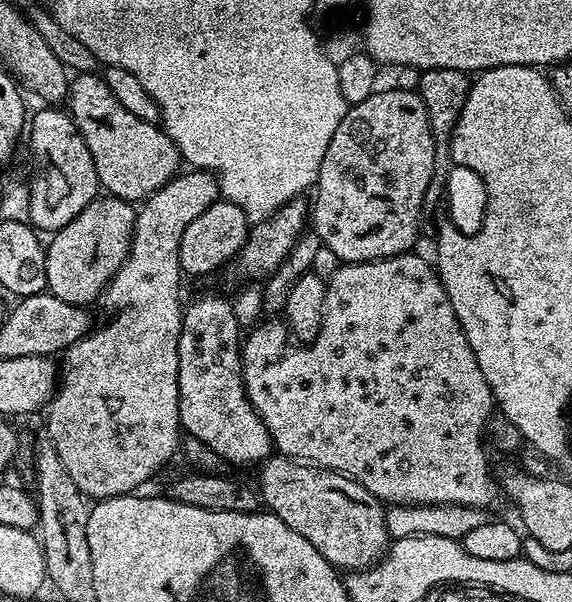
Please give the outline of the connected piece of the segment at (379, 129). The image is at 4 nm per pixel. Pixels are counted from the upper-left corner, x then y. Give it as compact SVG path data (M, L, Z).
M392 88L389 92L378 90L366 102L351 105L347 114L338 122L330 146L326 146L326 158L322 158L320 173L314 185L316 201L310 204L310 228L329 247L340 262L357 264L371 260L385 260L403 252L411 252L417 246L416 231L422 228L420 207L434 174L436 143L430 130L430 118L426 114L426 102L419 91L408 88Z

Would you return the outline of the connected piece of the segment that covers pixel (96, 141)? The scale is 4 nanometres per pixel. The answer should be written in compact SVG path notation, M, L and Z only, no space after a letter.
M82 72L71 77L68 85L67 111L72 121L78 126L86 146L90 146L90 158L94 158L94 170L98 170L101 189L109 196L120 200L143 202L153 196L158 189L172 181L173 176L181 171L180 151L159 123L151 124L148 120L139 120L118 97L112 88L100 77L100 74Z

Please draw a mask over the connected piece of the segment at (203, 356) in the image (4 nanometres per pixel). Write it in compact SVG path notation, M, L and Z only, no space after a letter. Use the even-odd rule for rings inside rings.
M200 296L187 301L178 334L178 414L180 427L189 437L204 443L221 461L259 466L273 455L274 445L262 418L248 401L240 365L242 329L232 309L232 300L220 296Z

